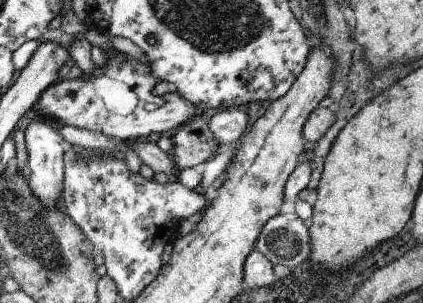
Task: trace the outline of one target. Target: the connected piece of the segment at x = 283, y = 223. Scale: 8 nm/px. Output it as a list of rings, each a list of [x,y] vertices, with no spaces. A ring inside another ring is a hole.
[[[294,212],[271,217],[259,231],[254,248],[272,265],[290,269],[306,263],[309,249],[307,222],[301,221]]]

